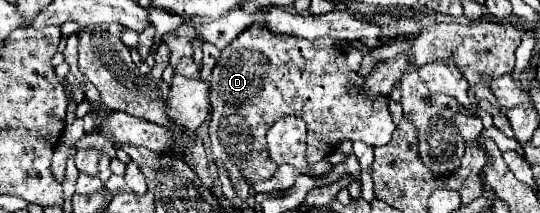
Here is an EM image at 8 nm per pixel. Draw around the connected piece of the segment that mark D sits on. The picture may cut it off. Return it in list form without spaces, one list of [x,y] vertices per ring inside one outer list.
[[[263,20],[251,24],[247,30],[243,30],[243,34],[239,34],[239,38],[235,38],[235,42],[231,42],[225,50],[221,50],[221,58],[213,68],[211,88],[209,88],[211,94],[209,134],[211,134],[211,150],[215,164],[227,166],[227,170],[231,172],[231,180],[243,178],[247,182],[255,182],[271,178],[277,166],[269,158],[265,134],[281,116],[287,114],[301,116],[307,124],[305,158],[311,164],[317,164],[319,160],[327,158],[343,138],[349,138],[353,142],[361,140],[373,148],[389,144],[391,134],[395,132],[395,124],[387,108],[387,98],[381,96],[375,102],[367,100],[365,96],[351,98],[345,88],[347,82],[363,84],[363,78],[347,66],[345,50],[341,50],[333,38],[307,42],[303,38],[289,34],[273,34]]]

